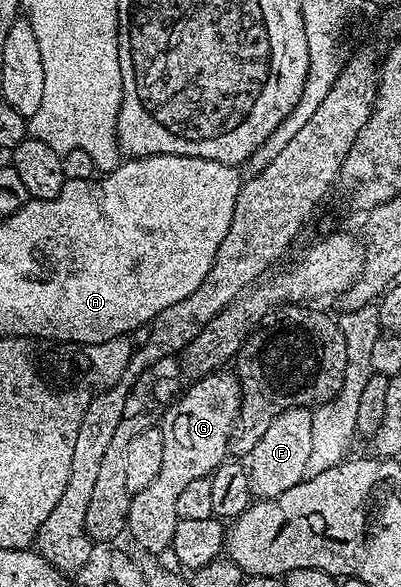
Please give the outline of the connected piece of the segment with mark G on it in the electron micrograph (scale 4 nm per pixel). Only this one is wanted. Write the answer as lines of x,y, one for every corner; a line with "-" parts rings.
221,370
219,372
211,372
208,376
204,376
201,380
193,380
187,385
189,388
185,390
184,397
181,398
177,404
172,404
162,416
162,423
159,425
160,433
162,434
162,470
158,470
158,478
154,478
154,482
150,482
150,486
146,486
146,490
135,493
130,502
130,514
128,515
128,526
126,529
127,535
132,535
132,540
140,548
145,548
148,554
159,554
169,551
172,547
172,539
174,538
176,524
179,523
180,515
176,513
178,510
178,498
182,494
182,490
189,482
195,482
196,479
203,476
211,477
214,469
219,464
225,463
230,456
230,445
232,443
232,437
234,435
234,429
236,426
236,419
240,416
240,382
236,379
235,375
231,371

